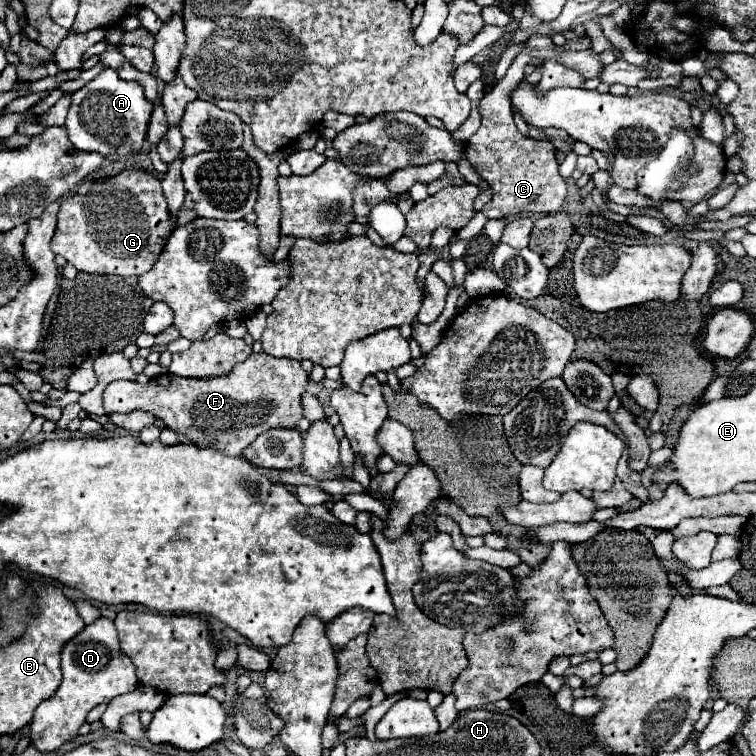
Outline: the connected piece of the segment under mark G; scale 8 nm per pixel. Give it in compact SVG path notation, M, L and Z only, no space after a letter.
M128 168L116 176L86 180L80 186L76 186L76 192L72 196L62 198L58 212L58 226L50 246L54 254L64 256L80 272L140 276L154 266L170 234L172 234L172 218L166 196L162 194L160 180L156 178L156 174L144 168Z

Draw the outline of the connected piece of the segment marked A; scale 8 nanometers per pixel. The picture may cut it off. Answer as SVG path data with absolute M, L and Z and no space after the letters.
M106 68L72 94L64 126L78 150L92 150L102 156L128 156L142 148L152 108L154 106L150 106L150 100L144 96L140 82L122 80L112 68Z

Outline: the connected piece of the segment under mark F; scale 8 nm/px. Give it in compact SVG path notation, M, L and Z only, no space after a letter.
M266 352L260 354L250 354L246 362L234 366L234 370L228 376L218 376L218 378L180 378L170 372L160 374L152 378L148 384L138 384L138 382L112 382L104 390L104 410L107 415L114 412L134 412L134 410L146 410L160 418L170 430L180 432L186 436L190 442L198 446L208 446L216 448L226 456L240 456L246 446L250 446L262 432L270 428L296 428L298 420L302 418L302 404L300 396L306 390L308 384L308 374L300 368L298 360L292 358L276 358Z

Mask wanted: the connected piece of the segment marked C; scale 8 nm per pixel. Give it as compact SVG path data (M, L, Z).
M518 54L510 64L506 76L488 92L478 104L482 124L478 132L464 144L470 164L484 176L492 188L492 200L486 204L488 218L512 218L520 212L558 212L566 198L566 182L558 174L558 162L554 156L554 144L548 140L534 140L518 132L512 108L510 94L524 78L526 64L540 64L542 60L530 58L530 54Z

